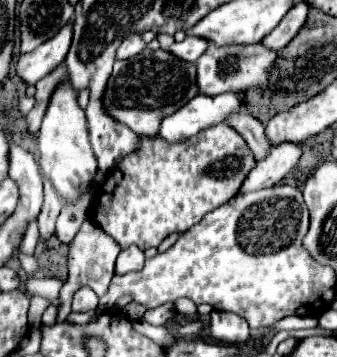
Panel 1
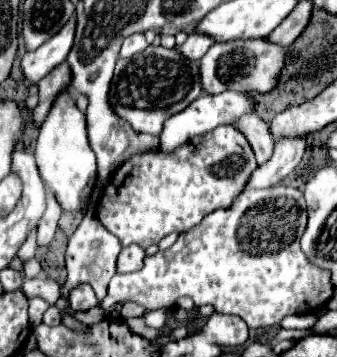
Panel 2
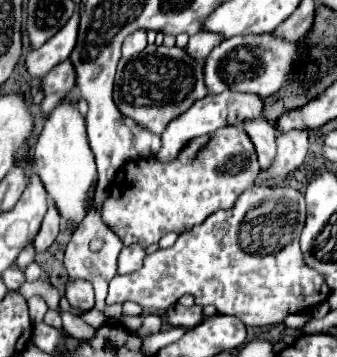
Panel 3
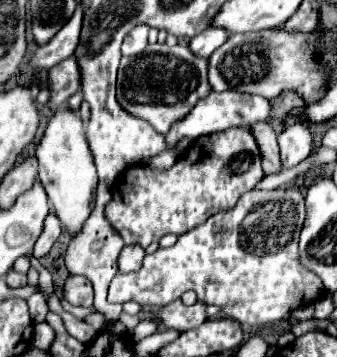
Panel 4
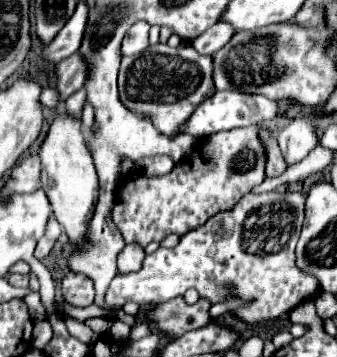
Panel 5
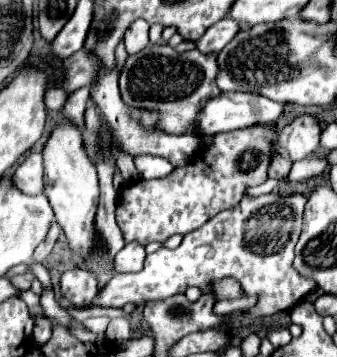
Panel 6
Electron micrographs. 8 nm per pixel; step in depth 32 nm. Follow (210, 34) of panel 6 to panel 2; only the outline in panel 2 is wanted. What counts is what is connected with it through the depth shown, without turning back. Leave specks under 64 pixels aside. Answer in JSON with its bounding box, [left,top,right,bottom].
[176,34,216,60]

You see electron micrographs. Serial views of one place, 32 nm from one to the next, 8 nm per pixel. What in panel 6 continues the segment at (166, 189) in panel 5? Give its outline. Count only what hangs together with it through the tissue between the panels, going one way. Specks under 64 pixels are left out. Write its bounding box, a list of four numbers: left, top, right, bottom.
[116,126,292,246]

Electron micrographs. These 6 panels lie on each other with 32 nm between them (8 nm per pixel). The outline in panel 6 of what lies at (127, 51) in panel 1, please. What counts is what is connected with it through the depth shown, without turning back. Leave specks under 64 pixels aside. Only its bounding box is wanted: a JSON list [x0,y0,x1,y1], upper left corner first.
[124,20,150,54]

